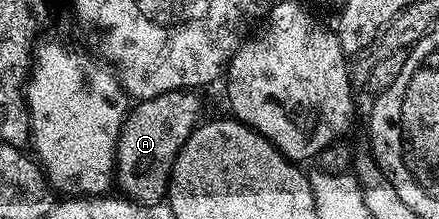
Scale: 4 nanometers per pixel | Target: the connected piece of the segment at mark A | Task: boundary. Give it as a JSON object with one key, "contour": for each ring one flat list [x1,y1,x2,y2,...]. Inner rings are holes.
{"contour":[[181,89,167,91,153,99,141,99,136,108,127,112,124,125,120,129,120,140,116,142,116,165,114,183,121,187,123,194,134,203,163,203,168,194,168,180,172,177,172,166,182,149,182,145,198,126,200,99,195,90]]}

